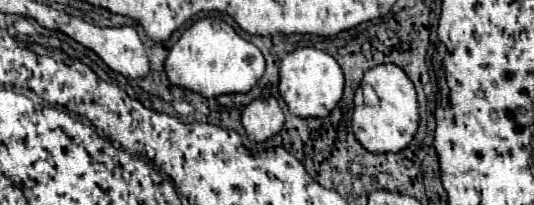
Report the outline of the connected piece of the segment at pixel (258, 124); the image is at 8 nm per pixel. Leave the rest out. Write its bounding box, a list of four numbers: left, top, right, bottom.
[242,96,284,142]

